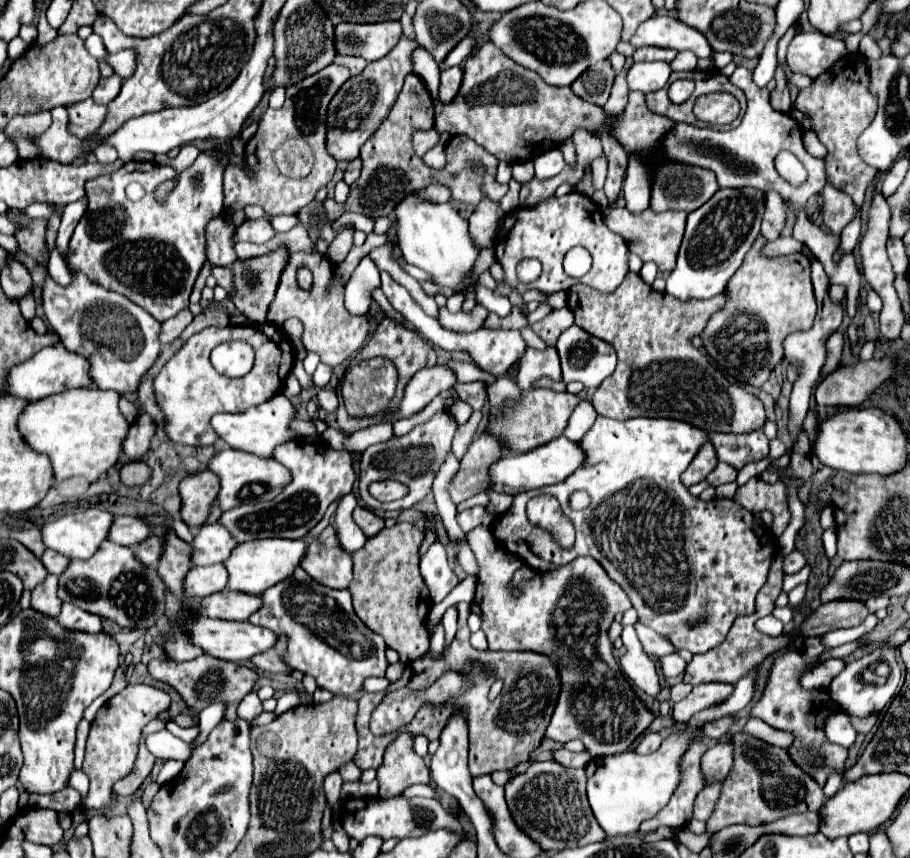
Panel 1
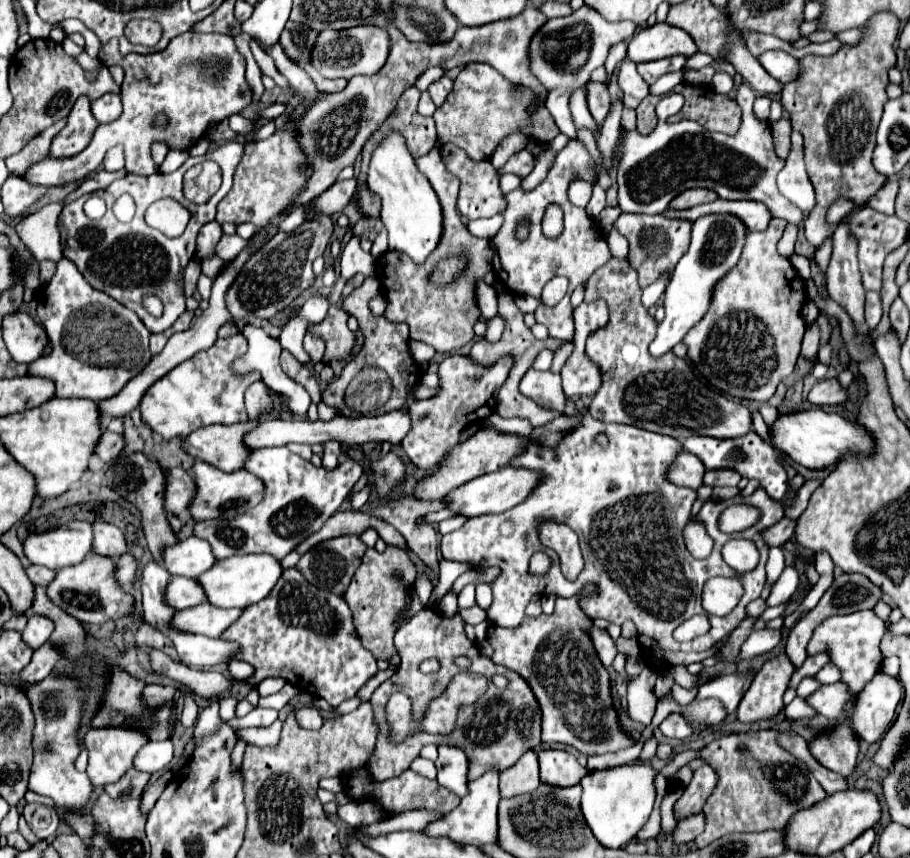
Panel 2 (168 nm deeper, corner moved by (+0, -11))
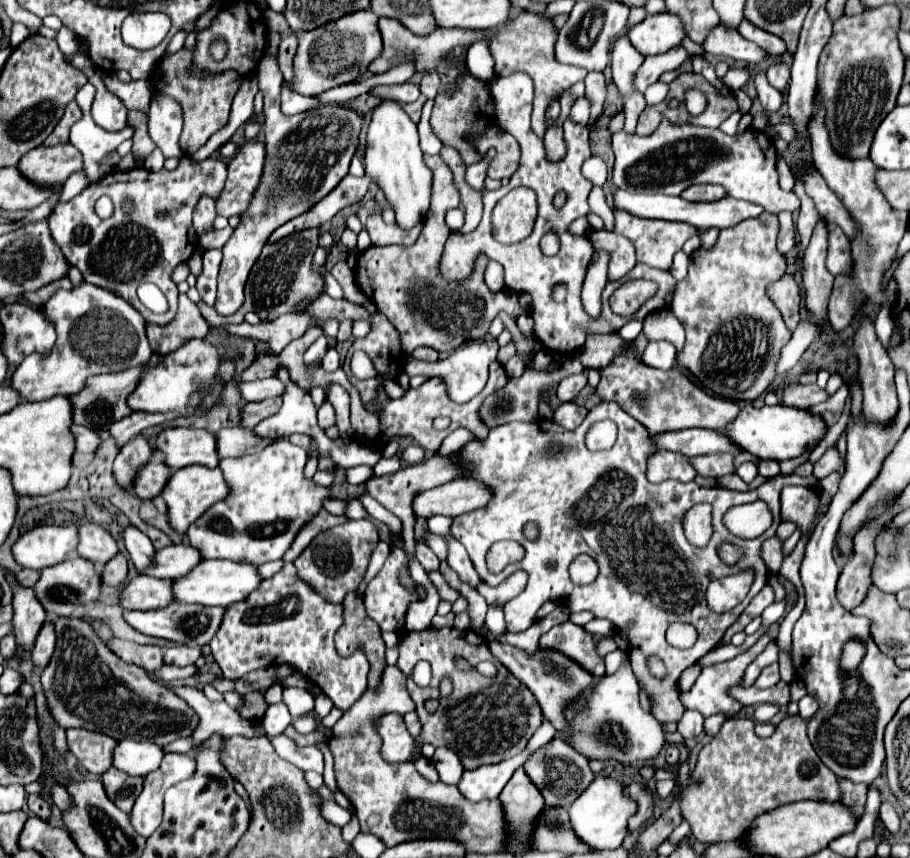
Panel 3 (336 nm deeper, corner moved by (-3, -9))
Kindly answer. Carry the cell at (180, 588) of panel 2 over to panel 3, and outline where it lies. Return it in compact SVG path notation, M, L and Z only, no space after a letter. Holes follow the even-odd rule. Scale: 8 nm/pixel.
M137 575L121 587L121 607L123 609L161 609L173 603L171 579L155 579Z

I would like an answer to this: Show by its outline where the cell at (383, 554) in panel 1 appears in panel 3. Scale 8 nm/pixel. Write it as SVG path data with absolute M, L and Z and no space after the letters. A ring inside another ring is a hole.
M349 593L343 601L343 625L335 633L335 645L339 655L351 655L359 645L365 647L367 659L371 663L369 687L379 687L379 673L387 667L385 663L385 641L381 637L379 625L365 613L363 599L357 599L355 593Z

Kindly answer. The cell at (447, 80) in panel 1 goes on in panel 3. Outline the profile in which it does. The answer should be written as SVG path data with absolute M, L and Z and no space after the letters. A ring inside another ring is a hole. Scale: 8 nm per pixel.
M427 73L427 75L423 75L423 79L421 79L421 83L419 83L419 89L421 89L421 93L423 93L427 99L433 99L433 97L439 93L439 89L441 89L439 75L437 75L437 73Z

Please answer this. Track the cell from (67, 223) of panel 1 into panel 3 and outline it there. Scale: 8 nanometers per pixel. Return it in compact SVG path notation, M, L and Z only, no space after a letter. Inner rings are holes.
M81 283L71 291L57 291L43 309L57 329L57 341L49 355L31 353L13 371L9 387L15 389L23 401L43 401L55 395L79 393L87 377L139 367L153 355L145 335L145 319L127 301L107 289Z

